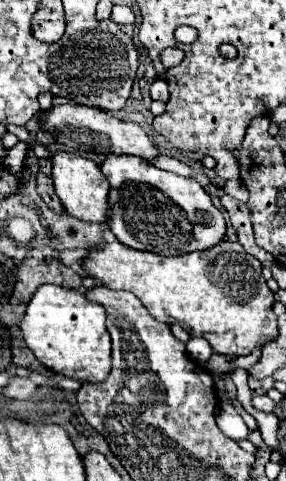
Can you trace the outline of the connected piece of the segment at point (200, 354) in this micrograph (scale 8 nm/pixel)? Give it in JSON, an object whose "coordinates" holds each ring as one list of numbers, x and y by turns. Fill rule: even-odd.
{"coordinates":[[189,339,189,343,187,343,187,353,189,353,189,357,191,357,195,363,203,365,203,363,207,363,209,357,213,355,213,349,211,349,211,345,209,345,207,341,203,341,203,339]]}

